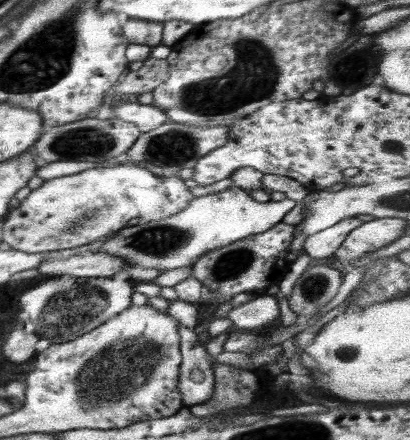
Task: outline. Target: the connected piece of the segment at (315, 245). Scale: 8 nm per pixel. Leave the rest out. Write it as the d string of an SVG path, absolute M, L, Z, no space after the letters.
M345 218L339 223L310 235L304 243L304 249L312 258L329 257L335 254L340 243L347 237L347 234L356 227L359 227L365 218Z

